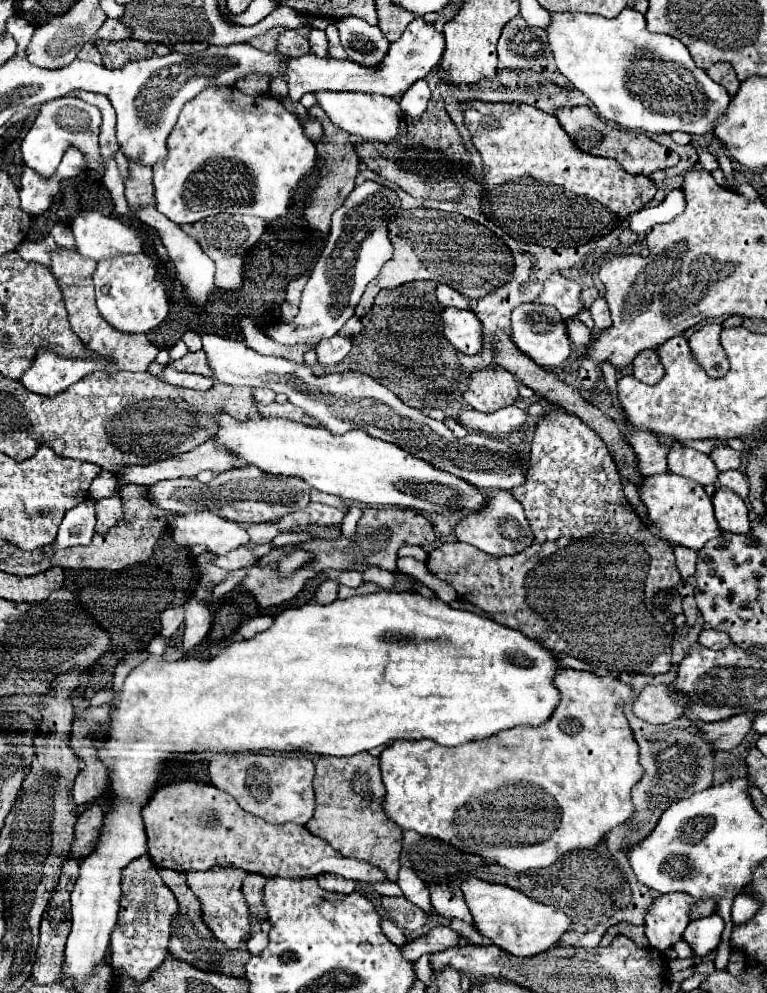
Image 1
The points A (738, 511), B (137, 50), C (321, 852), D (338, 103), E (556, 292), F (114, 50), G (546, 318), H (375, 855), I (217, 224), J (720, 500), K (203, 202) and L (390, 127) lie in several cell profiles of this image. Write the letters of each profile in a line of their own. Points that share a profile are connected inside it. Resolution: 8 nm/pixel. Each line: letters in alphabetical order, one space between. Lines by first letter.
A J
B F
C
D L
E
G
H
I
K

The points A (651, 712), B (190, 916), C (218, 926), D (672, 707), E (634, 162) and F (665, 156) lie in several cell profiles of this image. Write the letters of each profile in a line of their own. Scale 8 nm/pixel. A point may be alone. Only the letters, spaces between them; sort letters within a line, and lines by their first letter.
A D
B
C
E F

